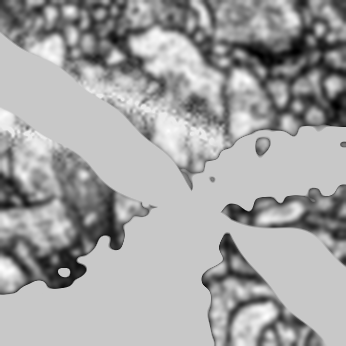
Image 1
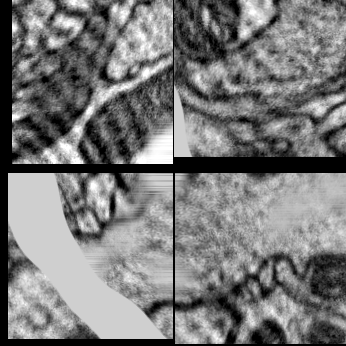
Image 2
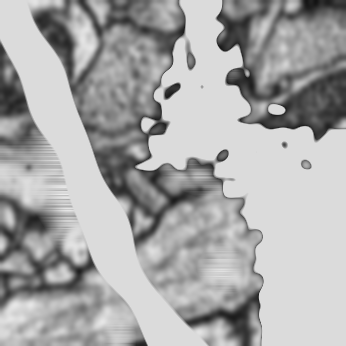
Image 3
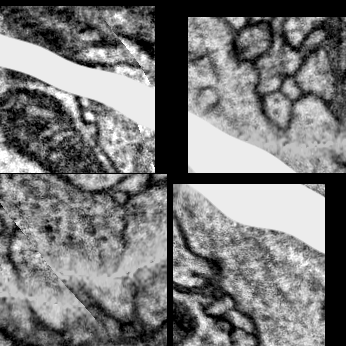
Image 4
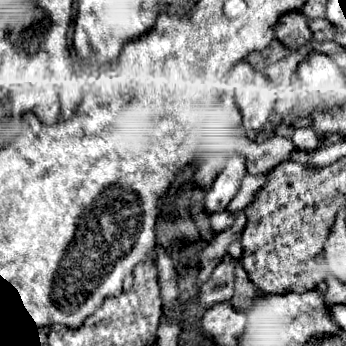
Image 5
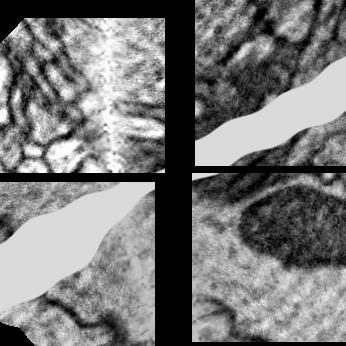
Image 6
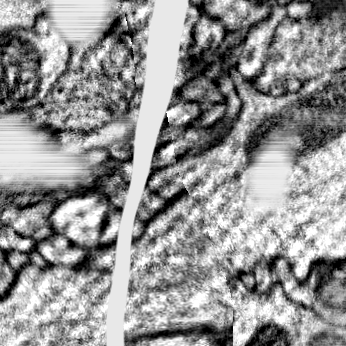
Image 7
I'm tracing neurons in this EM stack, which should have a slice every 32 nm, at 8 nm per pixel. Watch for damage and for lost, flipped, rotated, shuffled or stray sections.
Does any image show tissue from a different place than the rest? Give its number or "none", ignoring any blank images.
1

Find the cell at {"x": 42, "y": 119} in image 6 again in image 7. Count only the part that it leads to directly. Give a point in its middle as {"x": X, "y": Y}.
{"x": 24, "y": 221}

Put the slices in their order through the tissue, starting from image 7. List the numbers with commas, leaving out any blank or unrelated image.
7, 3, 2, 5, 4, 6

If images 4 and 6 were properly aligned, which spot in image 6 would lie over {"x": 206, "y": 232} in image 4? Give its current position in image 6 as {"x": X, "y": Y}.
{"x": 82, "y": 292}

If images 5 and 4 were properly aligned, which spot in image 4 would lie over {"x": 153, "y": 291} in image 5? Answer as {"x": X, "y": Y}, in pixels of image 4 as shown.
{"x": 116, "y": 66}

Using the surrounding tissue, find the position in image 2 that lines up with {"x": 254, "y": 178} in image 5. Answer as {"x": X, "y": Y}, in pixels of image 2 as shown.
{"x": 310, "y": 111}

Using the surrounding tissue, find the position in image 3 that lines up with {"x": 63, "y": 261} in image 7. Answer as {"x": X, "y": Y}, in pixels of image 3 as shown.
{"x": 61, "y": 282}

